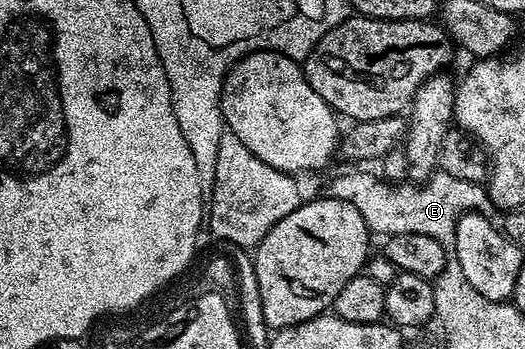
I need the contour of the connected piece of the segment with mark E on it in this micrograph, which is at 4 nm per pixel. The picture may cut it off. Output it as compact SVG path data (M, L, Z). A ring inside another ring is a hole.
M353 171L351 173L345 173L343 175L337 176L330 183L329 189L327 189L327 193L328 193L328 196L337 198L341 202L351 203L351 205L355 207L357 211L359 211L360 215L362 215L364 221L367 223L370 229L370 232L372 234L377 235L377 233L379 233L383 235L382 237L397 236L399 234L428 235L431 238L435 239L436 242L439 242L439 244L446 247L452 246L455 242L456 227L457 227L458 220L460 219L462 214L467 213L467 212L472 212L472 211L483 213L483 212L486 212L488 210L487 207L490 208L490 205L491 205L489 195L488 195L488 190L484 186L473 184L473 183L467 183L466 180L457 179L455 176L447 175L447 173L443 171L434 172L434 174L426 182L420 185L415 184L415 183L404 183L404 184L405 185L389 185L379 180L378 177L373 173L369 173L367 171Z

